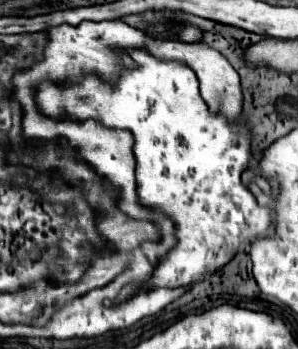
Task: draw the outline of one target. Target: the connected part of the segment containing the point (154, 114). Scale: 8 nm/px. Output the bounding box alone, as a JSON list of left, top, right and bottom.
[37,50,271,286]

